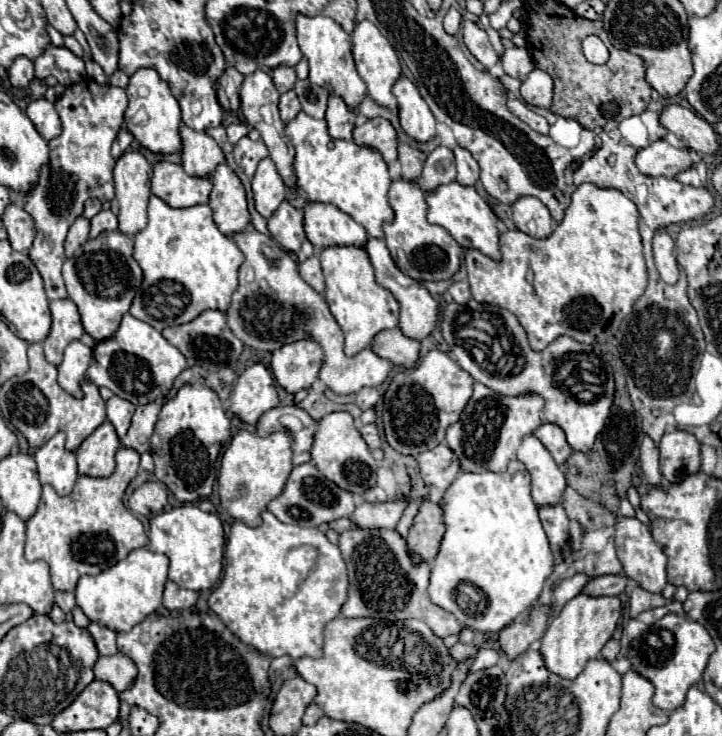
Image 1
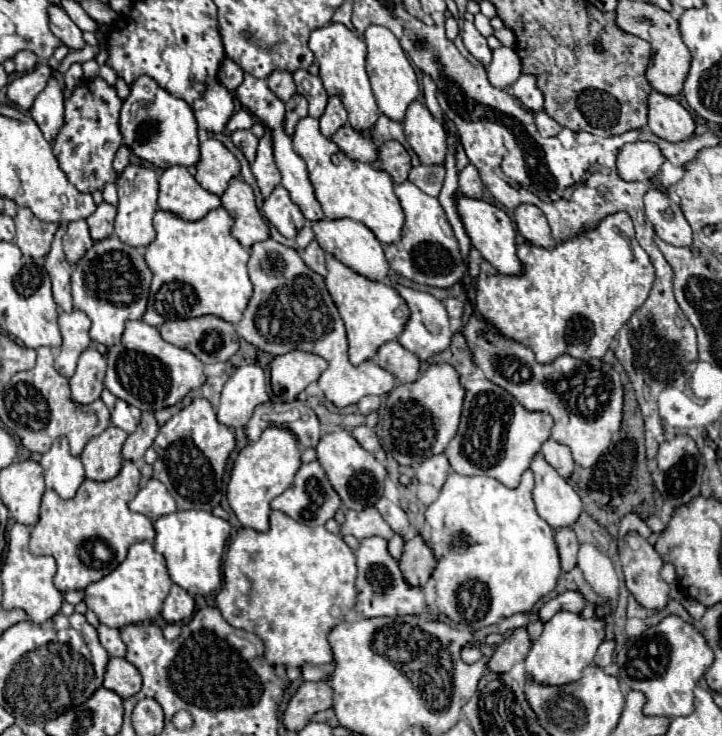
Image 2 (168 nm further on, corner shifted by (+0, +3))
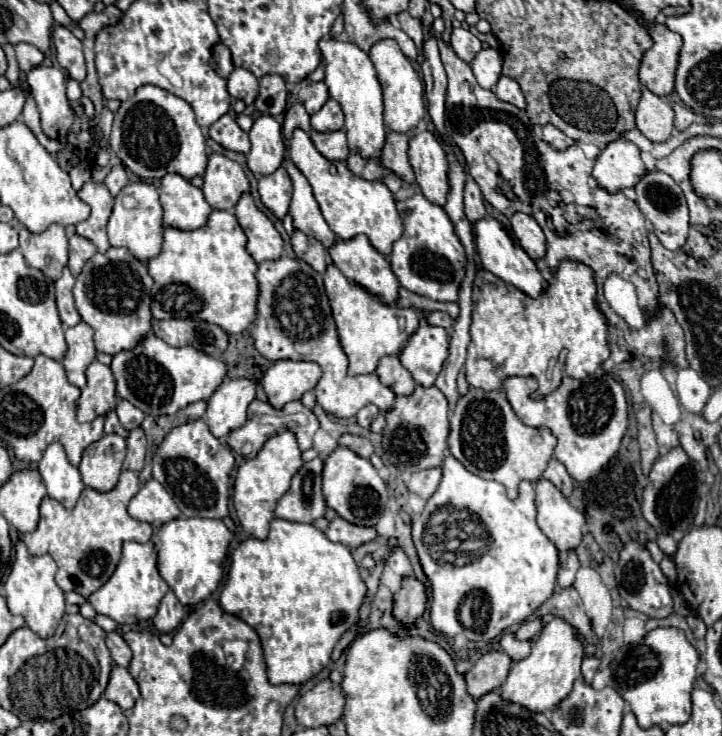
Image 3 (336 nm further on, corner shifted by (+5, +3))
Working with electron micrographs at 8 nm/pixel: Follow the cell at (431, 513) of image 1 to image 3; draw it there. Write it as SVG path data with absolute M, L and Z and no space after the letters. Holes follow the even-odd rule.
M414 576L402 580L402 588L398 594L394 594L394 608L392 616L398 620L402 626L412 628L424 614L426 610L426 592L424 584L418 582Z

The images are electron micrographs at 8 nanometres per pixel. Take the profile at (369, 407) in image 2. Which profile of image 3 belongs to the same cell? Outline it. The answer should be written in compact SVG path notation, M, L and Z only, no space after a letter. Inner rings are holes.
M368 404L368 406L364 406L360 412L358 412L358 416L356 416L356 420L358 420L358 424L362 426L362 428L370 428L370 424L372 424L372 420L378 416L378 408L374 406L374 404Z

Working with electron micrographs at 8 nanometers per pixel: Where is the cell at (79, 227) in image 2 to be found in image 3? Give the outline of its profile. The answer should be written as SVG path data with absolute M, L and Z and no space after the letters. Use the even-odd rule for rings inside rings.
M70 234L70 262L68 268L72 272L72 276L78 276L80 270L84 268L84 264L96 254L96 246L92 242L88 242L86 238L78 236L78 234Z

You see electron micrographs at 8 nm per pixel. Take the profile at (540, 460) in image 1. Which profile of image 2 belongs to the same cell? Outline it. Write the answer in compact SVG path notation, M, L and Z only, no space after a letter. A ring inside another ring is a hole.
M541 454L533 458L531 470L535 474L535 488L533 488L533 502L537 506L539 516L551 526L573 526L573 522L581 514L581 500L573 486L545 462Z

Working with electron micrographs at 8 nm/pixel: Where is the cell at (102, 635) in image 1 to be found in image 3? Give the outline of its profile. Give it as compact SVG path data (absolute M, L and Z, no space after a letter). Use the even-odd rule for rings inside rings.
M110 632L106 636L106 644L110 648L110 654L112 654L112 660L118 664L118 666L128 666L130 660L132 660L132 650L130 646L124 642L124 638L118 634L118 632Z

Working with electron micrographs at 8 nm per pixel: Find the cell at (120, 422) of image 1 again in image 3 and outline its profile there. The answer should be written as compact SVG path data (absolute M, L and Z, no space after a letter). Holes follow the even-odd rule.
M120 400L118 408L116 408L116 414L118 414L118 418L120 418L120 424L122 424L126 430L138 428L138 426L142 424L142 420L144 420L144 412L142 412L140 408L132 406L130 402L124 402L124 400Z

